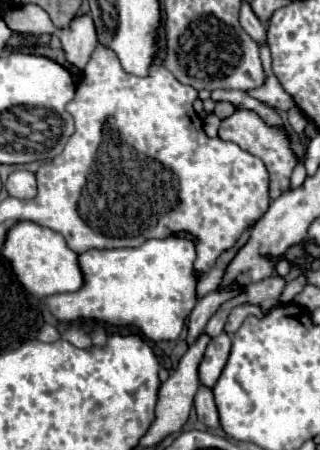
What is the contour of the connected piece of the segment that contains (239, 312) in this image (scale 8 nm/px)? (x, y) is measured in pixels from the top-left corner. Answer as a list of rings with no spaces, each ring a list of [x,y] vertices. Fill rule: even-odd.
[[[241,305],[241,307],[235,307],[235,309],[231,311],[231,315],[229,315],[227,323],[225,323],[225,333],[233,335],[233,333],[235,333],[235,331],[237,331],[237,329],[243,325],[245,317],[249,317],[249,315],[263,317],[261,309],[259,309],[259,307],[255,307],[255,305]]]

